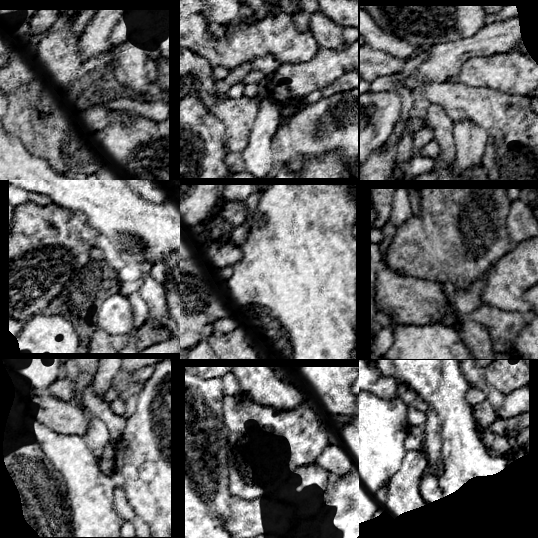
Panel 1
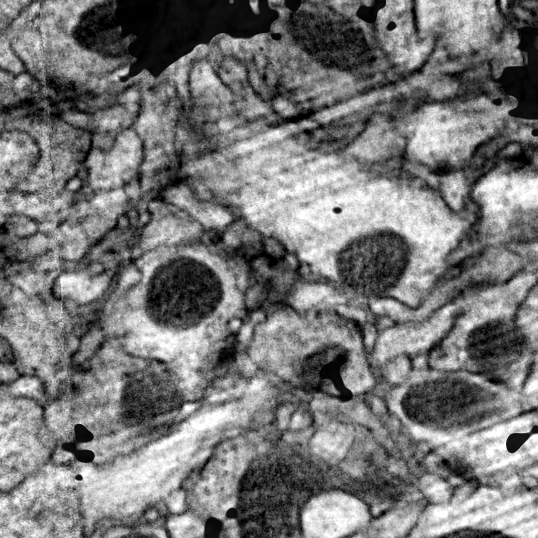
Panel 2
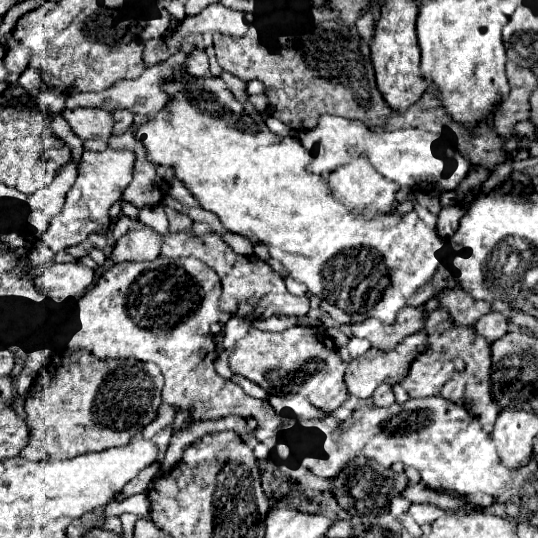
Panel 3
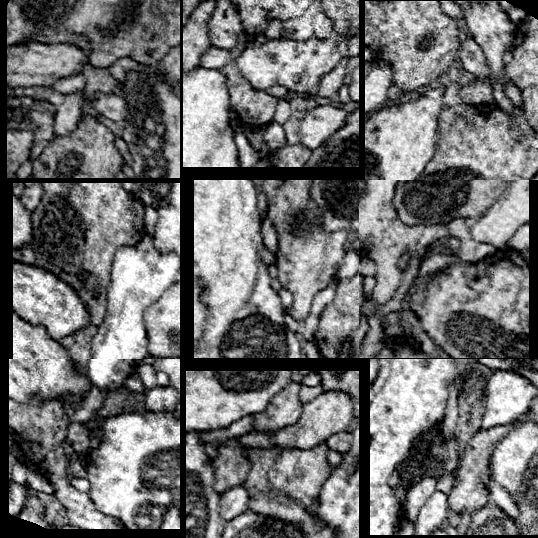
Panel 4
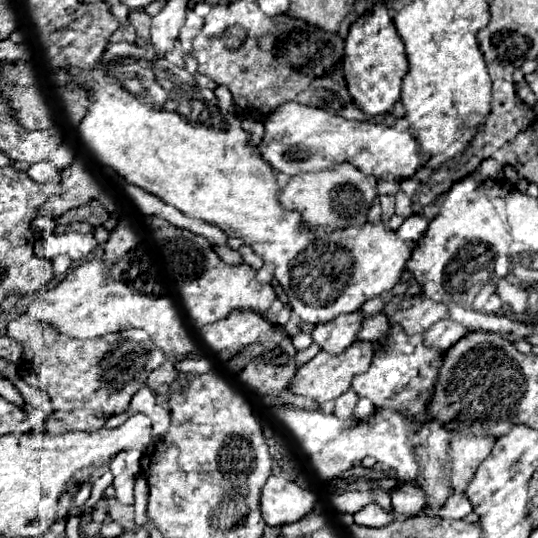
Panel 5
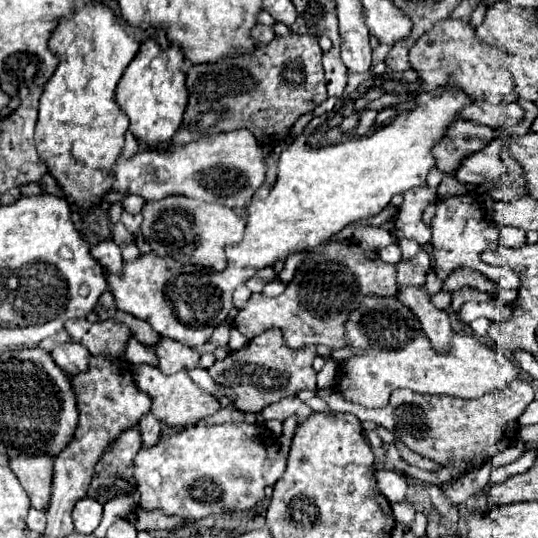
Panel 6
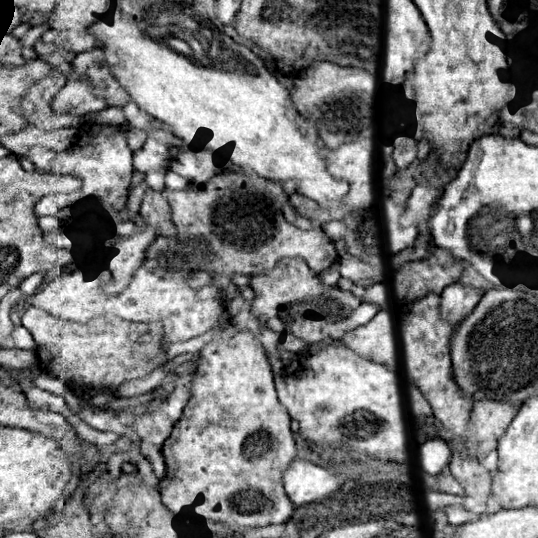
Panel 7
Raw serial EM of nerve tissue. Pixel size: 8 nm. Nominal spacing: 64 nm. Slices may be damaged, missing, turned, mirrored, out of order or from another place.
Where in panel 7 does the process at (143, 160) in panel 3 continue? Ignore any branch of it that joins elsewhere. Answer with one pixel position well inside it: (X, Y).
(155, 157)

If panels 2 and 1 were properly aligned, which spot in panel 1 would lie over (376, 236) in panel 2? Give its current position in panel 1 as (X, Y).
(284, 328)

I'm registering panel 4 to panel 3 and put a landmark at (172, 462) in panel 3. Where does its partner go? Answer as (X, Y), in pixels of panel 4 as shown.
(474, 265)

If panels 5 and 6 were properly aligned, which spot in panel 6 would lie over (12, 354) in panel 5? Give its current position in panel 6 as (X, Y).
(522, 417)

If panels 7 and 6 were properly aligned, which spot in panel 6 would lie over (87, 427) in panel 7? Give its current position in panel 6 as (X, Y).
(467, 500)

